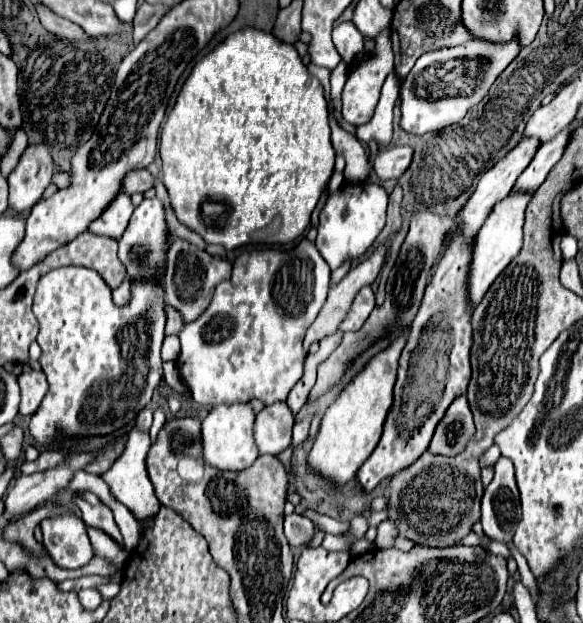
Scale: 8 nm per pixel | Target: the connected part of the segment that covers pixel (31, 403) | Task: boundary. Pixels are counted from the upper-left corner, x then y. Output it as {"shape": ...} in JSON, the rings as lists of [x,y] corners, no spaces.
{"shape":[[[31,371],[31,373],[21,373],[19,375],[19,387],[21,387],[21,403],[19,403],[19,413],[23,415],[33,415],[43,401],[49,383],[43,371]]]}

